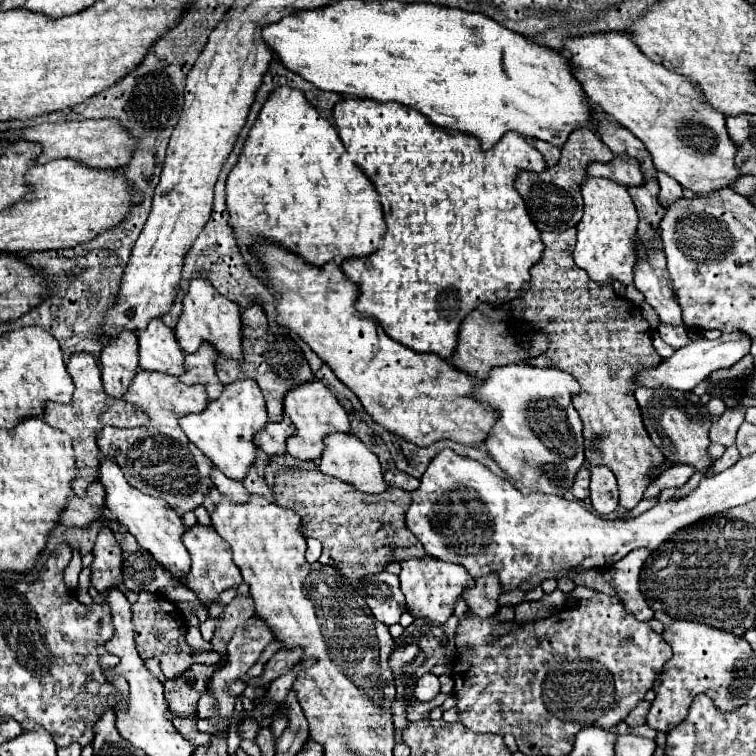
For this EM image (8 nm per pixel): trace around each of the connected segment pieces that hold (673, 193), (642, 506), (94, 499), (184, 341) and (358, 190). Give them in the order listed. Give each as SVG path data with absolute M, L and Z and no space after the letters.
M657 172L657 182L659 182L659 204L667 206L671 202L675 202L677 198L683 196L683 188L677 180L673 180L671 176L667 176L665 172Z
M658 494L654 499L649 499L649 500L644 499L640 501L638 505L632 511L628 512L624 517L620 519L636 517L642 514L643 512L651 509L658 502L659 497L660 497L660 494Z
M93 482L85 498L77 498L77 494L71 494L67 500L67 508L61 510L61 524L83 528L93 520L99 520L99 514L103 510L103 484Z
M203 272L203 276L199 276L199 278L193 278L187 294L183 296L183 312L175 326L177 342L183 348L183 352L195 352L195 348L199 348L199 344L203 340L207 340L209 344L215 344L215 348L219 352L223 352L225 356L241 360L243 356L241 356L241 318L239 318L241 312L239 312L239 306L235 302L231 302L227 296L221 296L215 290L215 286L211 284L211 280L207 280L205 274L207 272Z
M275 88L275 92L269 94L269 98L265 100L263 108L259 110L259 116L255 120L255 124L251 126L249 130L249 136L243 144L243 152L239 154L239 160L237 164L231 168L229 176L227 176L227 210L229 210L229 224L235 228L235 234L237 234L237 244L239 246L247 246L247 244L253 244L251 240L253 238L269 238L277 244L283 244L285 248L289 248L291 252L303 256L309 264L315 264L315 266L321 266L329 260L335 260L335 262L343 262L345 258L355 258L355 256L367 256L371 252L375 252L379 246L381 246L381 240L383 240L383 234L385 234L385 220L383 220L383 210L381 210L381 204L377 200L377 192L371 184L371 180L363 174L363 170L359 166L353 164L351 156L347 156L347 150L343 148L343 142L339 140L339 134L337 130L331 126L331 122L327 118L323 118L319 114L319 110L303 96L303 92L299 92L297 88Z

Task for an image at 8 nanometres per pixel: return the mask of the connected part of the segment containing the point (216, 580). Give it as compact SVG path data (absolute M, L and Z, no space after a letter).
M195 524L183 534L183 546L191 554L191 570L181 578L181 584L185 584L189 590L195 592L201 604L211 604L219 598L221 592L235 588L241 584L241 572L231 560L231 548L227 542L219 538L219 534L211 526Z

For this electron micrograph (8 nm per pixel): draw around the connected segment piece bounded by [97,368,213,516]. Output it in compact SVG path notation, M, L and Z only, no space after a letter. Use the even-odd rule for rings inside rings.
M143 368L137 370L133 376L125 400L141 406L141 410L149 416L149 424L139 426L139 432L119 432L115 426L107 426L99 432L97 444L103 456L115 456L119 460L119 452L131 452L131 456L123 456L119 464L123 464L123 472L127 478L141 478L145 476L147 484L139 484L147 494L161 496L167 504L183 516L189 510L195 510L203 504L203 496L209 492L213 482L209 480L211 462L207 456L187 440L183 430L179 428L177 420L189 412L201 412L207 404L207 392L201 384L187 386L179 382L179 378L159 372L147 372ZM143 436L143 440L139 440Z

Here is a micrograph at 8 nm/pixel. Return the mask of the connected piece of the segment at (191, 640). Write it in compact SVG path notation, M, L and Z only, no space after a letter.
M198 627L187 628L185 637L186 637L187 644L194 649L204 649L207 651L213 650L211 643L205 641L202 638Z

